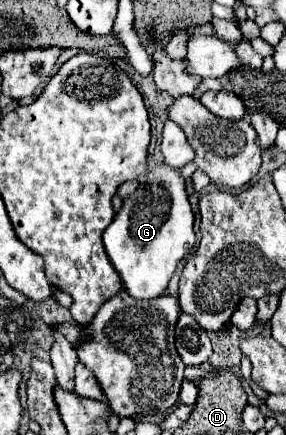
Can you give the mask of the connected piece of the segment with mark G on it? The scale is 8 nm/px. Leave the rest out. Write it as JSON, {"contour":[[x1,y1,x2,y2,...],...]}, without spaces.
{"contour":[[166,164,150,168,134,196,124,200,122,210,104,230,106,254,132,298,152,300,166,294,180,260,194,248,194,214,184,184,186,180]]}

